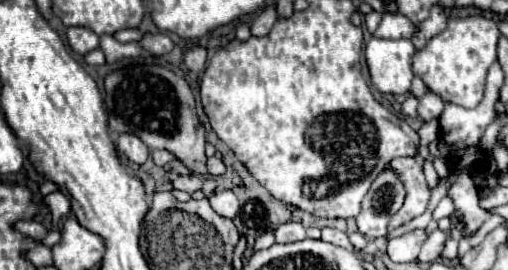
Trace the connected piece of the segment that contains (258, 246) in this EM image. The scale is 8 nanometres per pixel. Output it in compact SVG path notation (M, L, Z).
M266 231L266 233L262 233L262 235L256 237L256 241L254 241L254 251L268 249L268 247L272 247L274 243L276 243L276 241L274 241L274 231Z

